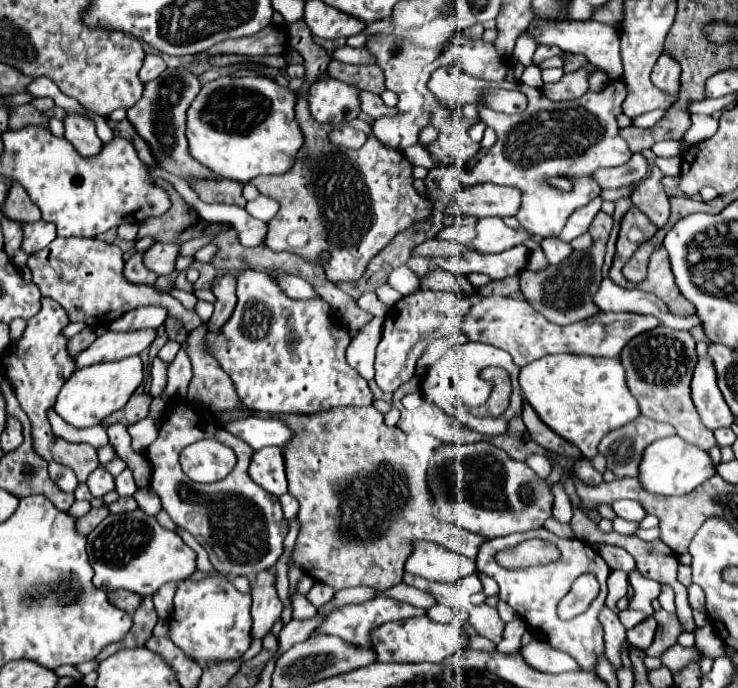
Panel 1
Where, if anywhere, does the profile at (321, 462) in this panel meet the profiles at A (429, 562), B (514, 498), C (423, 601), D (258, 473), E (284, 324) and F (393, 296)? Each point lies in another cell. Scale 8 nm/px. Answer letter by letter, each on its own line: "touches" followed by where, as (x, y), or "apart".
A: touches (439, 545)
B: touches (430, 489)
C: touches (391, 586)
D: touches (285, 470)
E: touches (312, 413)
F: apart

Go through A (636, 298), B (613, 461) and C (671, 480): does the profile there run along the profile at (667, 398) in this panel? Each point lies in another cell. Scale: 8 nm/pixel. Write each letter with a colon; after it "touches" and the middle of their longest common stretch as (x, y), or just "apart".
A: touches (674, 328)
B: touches (660, 422)
C: touches (692, 442)

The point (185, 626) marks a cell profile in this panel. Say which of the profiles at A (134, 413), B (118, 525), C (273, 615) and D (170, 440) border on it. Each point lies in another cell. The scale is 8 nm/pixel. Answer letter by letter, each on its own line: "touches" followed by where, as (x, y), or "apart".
A: apart
B: touches (184, 579)
C: touches (251, 616)
D: touches (222, 572)

